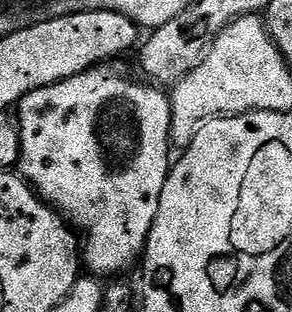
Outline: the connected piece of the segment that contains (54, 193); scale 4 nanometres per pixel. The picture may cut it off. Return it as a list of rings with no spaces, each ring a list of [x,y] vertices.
[[[118,61],[100,63],[91,71],[30,91],[16,108],[20,133],[17,170],[67,223],[80,231],[82,227],[84,246],[80,255],[85,270],[87,267],[90,270],[87,272],[98,277],[121,276],[118,275],[121,271],[128,270],[133,263],[135,266],[146,254],[146,242],[160,209],[160,193],[164,193],[172,166],[169,94],[161,86],[126,75],[120,64]]]

